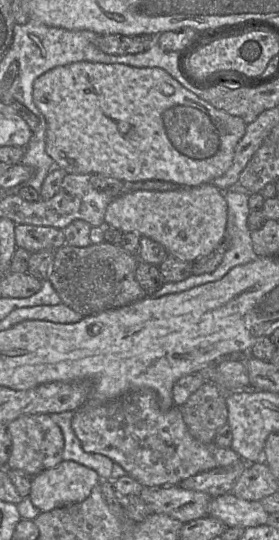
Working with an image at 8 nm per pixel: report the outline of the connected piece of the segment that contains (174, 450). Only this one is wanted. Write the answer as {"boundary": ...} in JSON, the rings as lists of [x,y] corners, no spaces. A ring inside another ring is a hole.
{"boundary":[[[150,389],[132,390],[107,402],[85,403],[74,412],[71,424],[85,452],[109,458],[145,488],[176,486],[197,473],[241,460],[230,448],[195,439],[183,420],[181,406],[161,409]]]}

